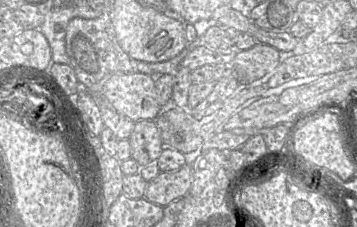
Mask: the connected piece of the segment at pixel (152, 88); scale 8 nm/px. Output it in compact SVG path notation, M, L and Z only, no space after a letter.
M114 73L102 82L102 94L120 114L138 122L155 120L162 108L170 105L173 86L174 76L170 74L152 77L144 73Z

